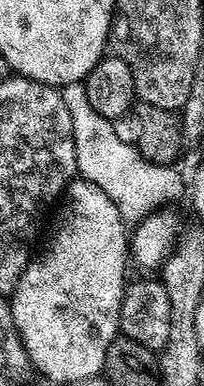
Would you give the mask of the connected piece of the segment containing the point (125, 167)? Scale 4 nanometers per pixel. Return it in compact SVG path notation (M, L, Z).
M85 82L69 83L61 88L64 105L68 105L68 113L72 117L72 133L74 148L78 161L77 174L81 178L94 183L116 205L122 214L122 222L127 225L137 225L146 216L165 208L173 199L182 195L182 175L177 166L165 163L153 163L140 154L137 146L118 136L118 131L111 120L105 119L88 101Z

